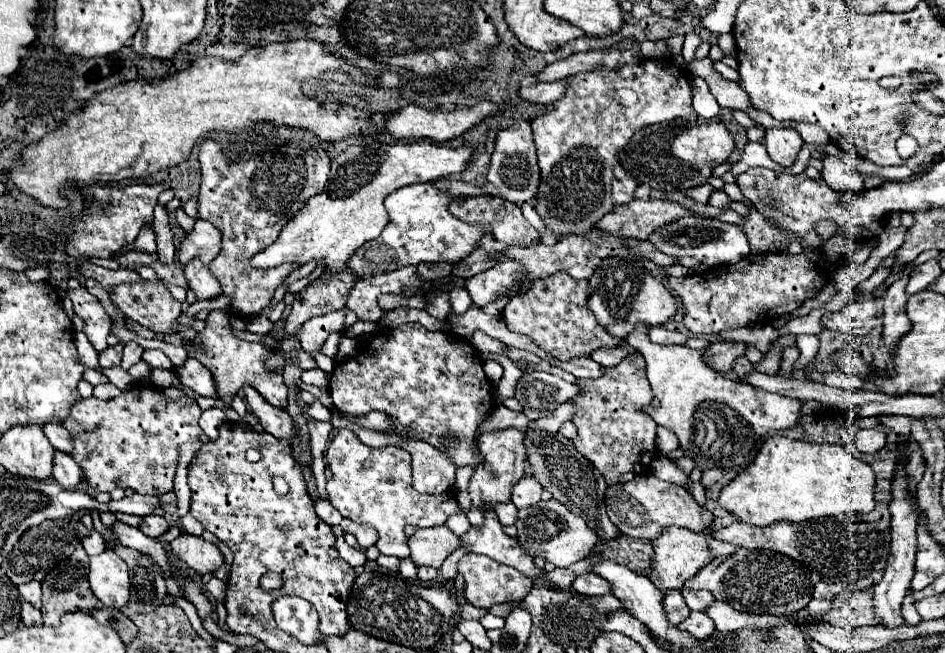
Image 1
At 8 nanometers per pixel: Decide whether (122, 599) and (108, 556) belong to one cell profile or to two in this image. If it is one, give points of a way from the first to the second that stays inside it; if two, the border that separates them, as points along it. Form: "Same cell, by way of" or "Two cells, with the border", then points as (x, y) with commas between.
Same cell, by way of (121, 599)

